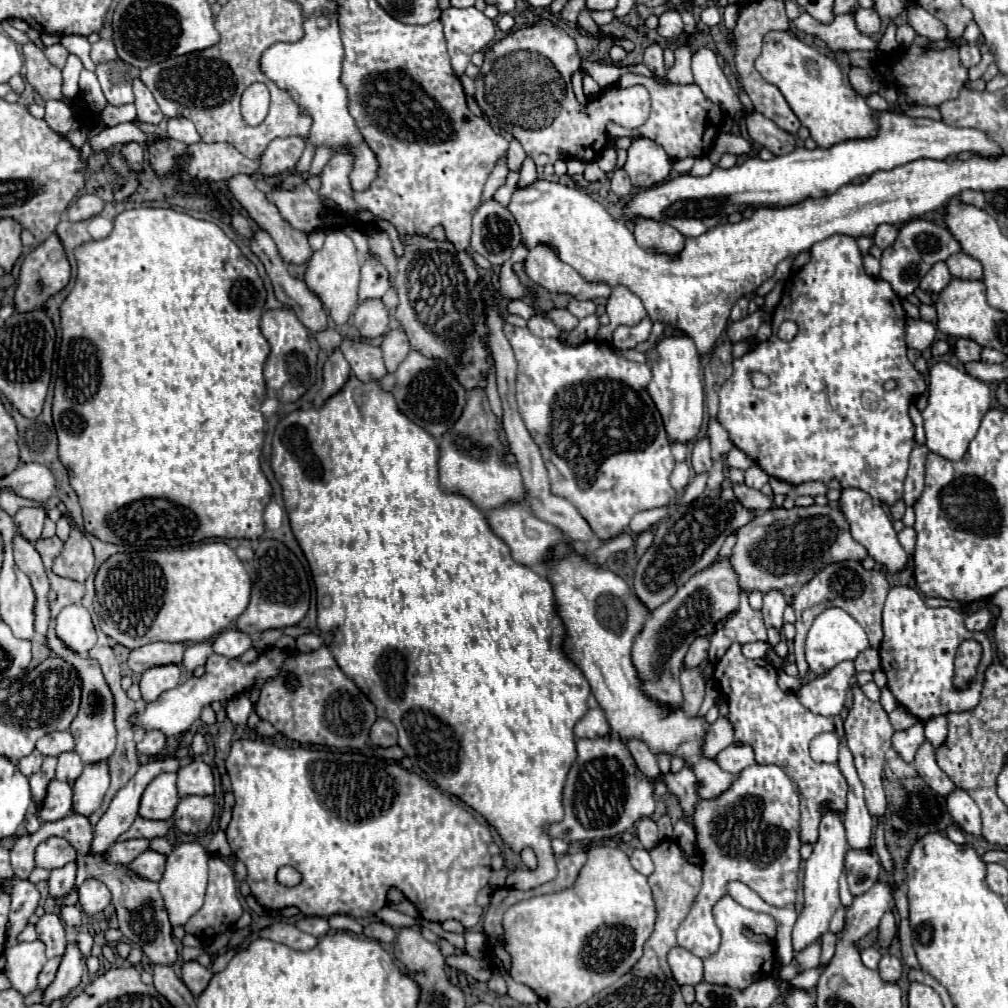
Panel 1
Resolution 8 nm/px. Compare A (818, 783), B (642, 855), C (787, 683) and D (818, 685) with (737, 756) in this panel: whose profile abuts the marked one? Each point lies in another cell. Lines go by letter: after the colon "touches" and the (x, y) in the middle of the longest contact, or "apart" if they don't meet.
A: touches (750, 747)
B: apart
C: apart
D: apart

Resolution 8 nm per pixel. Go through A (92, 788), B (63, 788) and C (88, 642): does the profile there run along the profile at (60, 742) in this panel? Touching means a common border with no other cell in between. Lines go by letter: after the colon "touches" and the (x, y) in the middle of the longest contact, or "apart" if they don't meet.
A: apart
B: apart
C: apart

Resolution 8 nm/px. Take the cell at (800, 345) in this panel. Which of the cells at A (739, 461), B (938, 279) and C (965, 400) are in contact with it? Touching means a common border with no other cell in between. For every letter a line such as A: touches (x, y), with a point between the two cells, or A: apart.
A: touches (745, 453)
B: apart
C: touches (926, 384)

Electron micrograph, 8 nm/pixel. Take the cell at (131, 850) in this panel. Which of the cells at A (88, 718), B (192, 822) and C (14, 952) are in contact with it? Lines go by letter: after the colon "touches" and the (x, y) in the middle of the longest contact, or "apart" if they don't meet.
A: apart
B: apart
C: apart

